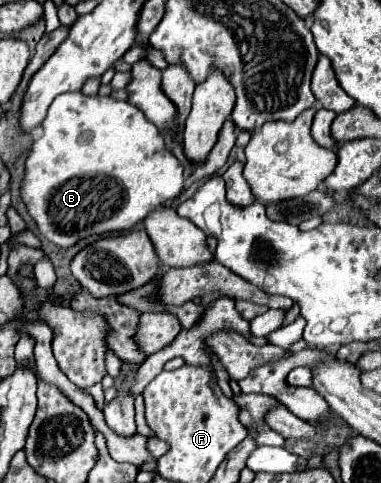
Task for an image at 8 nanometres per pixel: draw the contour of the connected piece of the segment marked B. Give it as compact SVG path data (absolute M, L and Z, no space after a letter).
M81 91L75 93L63 93L59 95L51 107L49 113L43 121L43 137L39 137L37 141L33 141L31 151L27 155L25 161L25 171L23 171L23 181L21 181L21 201L27 207L27 213L33 217L33 221L39 227L41 237L49 239L51 243L59 245L59 247L73 247L77 241L89 237L89 235L105 235L105 233L121 233L121 231L131 231L137 223L141 223L151 211L155 211L157 207L173 201L179 197L179 193L183 191L183 173L185 167L183 163L171 153L171 149L165 145L163 135L159 133L157 127L153 127L153 123L145 117L145 113L141 109L137 109L135 105L127 103L127 101L117 101L113 97L101 97L101 95L85 95Z

